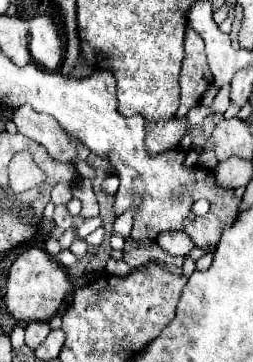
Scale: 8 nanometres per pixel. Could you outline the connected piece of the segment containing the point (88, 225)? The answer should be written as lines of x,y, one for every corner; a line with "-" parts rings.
91,218
91,220
85,220
79,228
77,228
77,238
85,238
87,234
91,234
93,230
97,230
101,226
101,218

